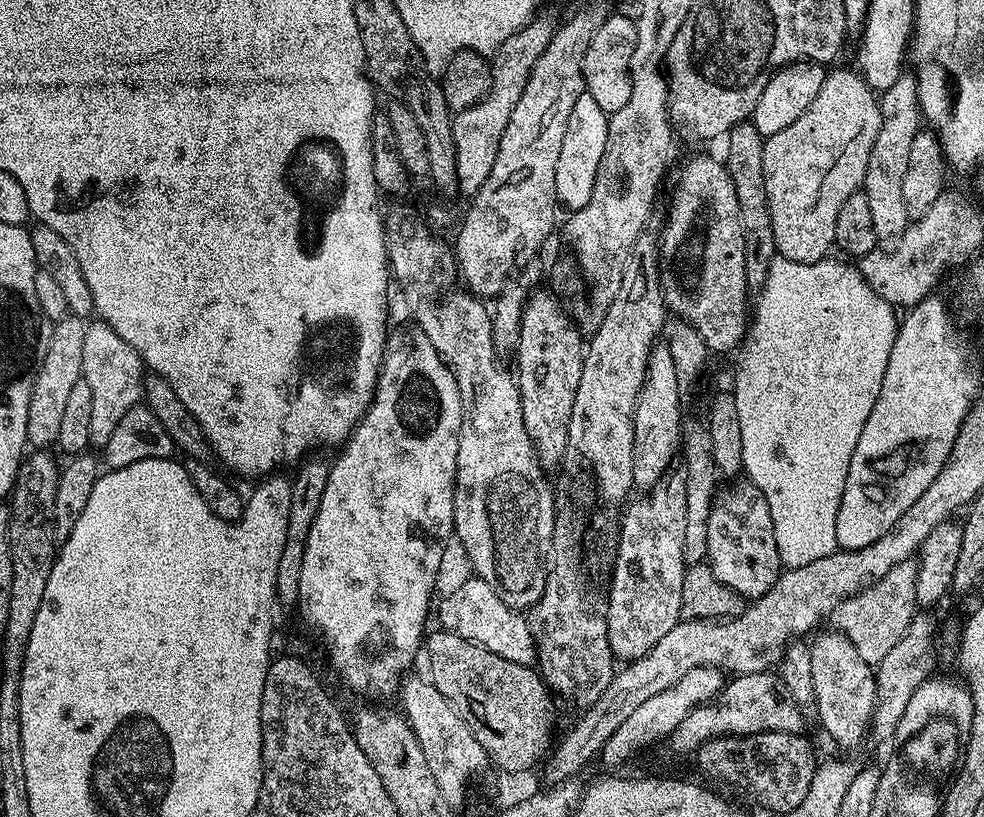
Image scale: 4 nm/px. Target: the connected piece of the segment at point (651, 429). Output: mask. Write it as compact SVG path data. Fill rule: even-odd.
M657 343L648 356L646 378L640 387L634 410L634 485L637 489L652 488L673 467L672 459L675 456L677 459L682 444L680 399L682 393L678 386L678 374L674 374L674 358L670 358L667 343Z

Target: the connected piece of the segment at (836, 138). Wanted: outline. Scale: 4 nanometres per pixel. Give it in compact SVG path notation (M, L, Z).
M835 68L825 75L807 110L790 126L775 129L764 141L762 166L770 226L774 226L777 253L794 262L809 264L833 251L838 210L850 194L861 191L866 162L870 162L870 150L874 138L878 138L877 93L855 71Z

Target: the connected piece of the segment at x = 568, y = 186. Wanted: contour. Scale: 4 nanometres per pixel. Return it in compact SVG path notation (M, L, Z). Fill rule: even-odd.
M583 95L574 102L574 111L570 113L570 122L566 126L566 138L562 138L562 151L558 153L558 170L554 170L556 199L568 210L586 206L590 194L594 194L594 178L598 178L598 162L602 162L602 153L606 150L609 113L594 102L594 98Z

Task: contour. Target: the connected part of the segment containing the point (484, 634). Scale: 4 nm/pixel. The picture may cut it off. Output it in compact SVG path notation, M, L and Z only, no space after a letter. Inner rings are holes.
M469 578L440 600L440 624L445 632L453 632L515 664L531 665L536 658L536 643L523 611L506 606L502 598L485 580Z

